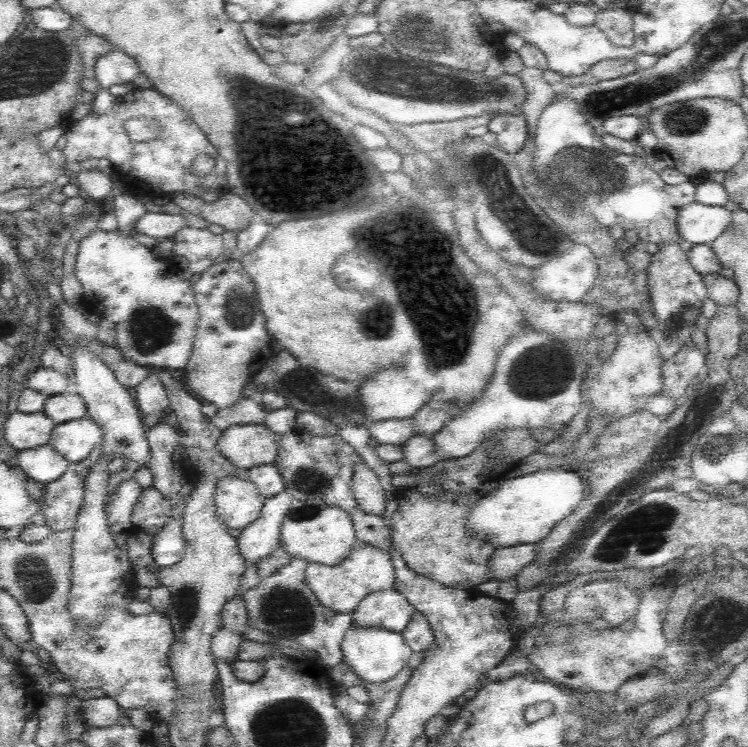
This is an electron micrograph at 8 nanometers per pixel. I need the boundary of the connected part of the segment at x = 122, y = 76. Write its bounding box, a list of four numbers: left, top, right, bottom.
[94,50,141,89]

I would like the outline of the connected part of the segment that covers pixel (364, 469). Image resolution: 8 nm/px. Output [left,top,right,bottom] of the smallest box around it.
[352,462,386,517]

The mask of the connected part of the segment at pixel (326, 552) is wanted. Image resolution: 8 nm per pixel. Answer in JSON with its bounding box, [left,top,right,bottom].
[279,499,357,566]

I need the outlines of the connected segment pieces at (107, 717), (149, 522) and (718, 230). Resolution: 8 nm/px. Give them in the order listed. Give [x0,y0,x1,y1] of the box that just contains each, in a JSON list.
[[81,697,122,727],[131,486,171,535],[678,202,732,246]]

